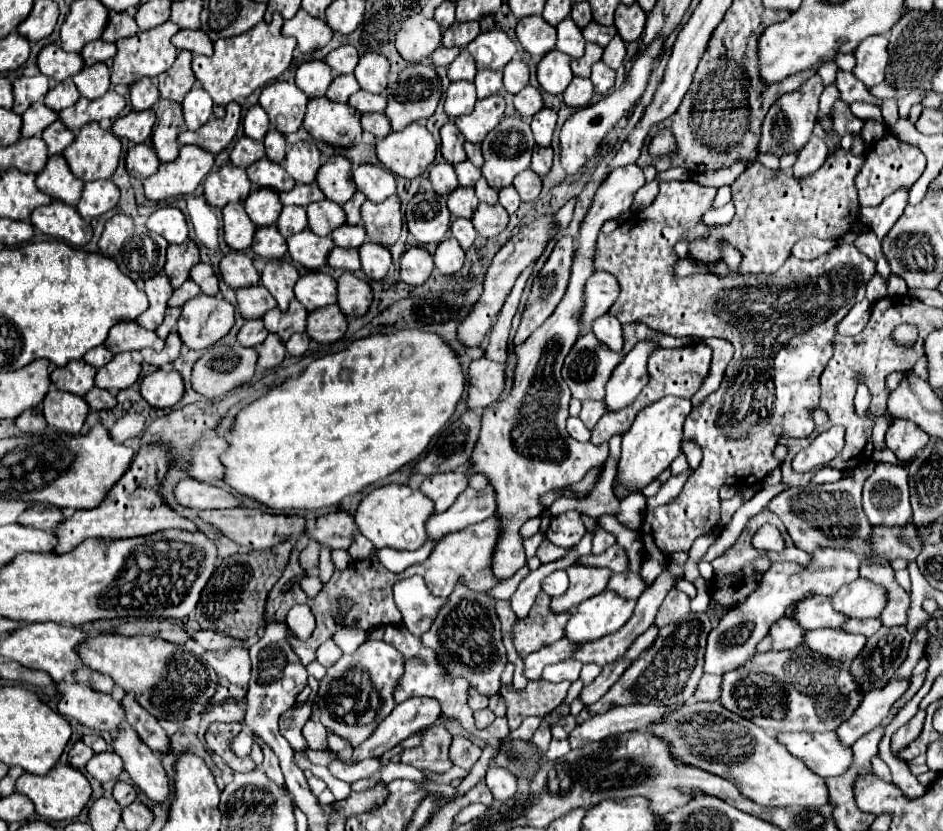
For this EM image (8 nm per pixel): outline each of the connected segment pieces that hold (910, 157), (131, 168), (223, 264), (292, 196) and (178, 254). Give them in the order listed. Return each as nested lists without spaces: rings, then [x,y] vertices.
[[[884,135],[878,143],[870,145],[864,165],[860,169],[860,173],[862,171],[868,173],[868,181],[864,181],[862,177],[855,178],[860,205],[880,205],[882,199],[888,197],[890,193],[894,193],[898,187],[912,187],[916,183],[916,179],[922,175],[924,167],[926,167],[926,157],[918,147],[904,143],[894,135]]]
[[[138,143],[134,147],[128,149],[126,153],[126,169],[132,177],[136,179],[148,179],[150,175],[154,175],[160,167],[160,159],[156,155],[156,151],[152,149],[152,145],[148,143]]]
[[[230,251],[228,255],[224,255],[222,261],[220,261],[220,271],[222,271],[224,283],[232,289],[258,285],[258,281],[260,281],[260,275],[254,269],[252,259],[244,253]]]
[[[310,183],[310,185],[296,185],[292,191],[286,191],[286,193],[280,193],[280,201],[284,205],[310,205],[314,201],[322,201],[326,199],[324,193],[316,187],[316,183]]]
[[[188,239],[182,245],[170,245],[168,247],[168,257],[166,257],[166,275],[170,279],[170,285],[178,289],[188,277],[190,269],[200,261],[200,249],[198,245]]]

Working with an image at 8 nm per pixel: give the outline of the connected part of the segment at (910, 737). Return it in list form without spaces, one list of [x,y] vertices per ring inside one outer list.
[[[918,711],[904,727],[900,727],[894,735],[892,735],[892,753],[896,755],[900,749],[904,749],[906,745],[910,745],[922,731],[922,725],[924,725],[924,717],[926,717],[926,711]]]

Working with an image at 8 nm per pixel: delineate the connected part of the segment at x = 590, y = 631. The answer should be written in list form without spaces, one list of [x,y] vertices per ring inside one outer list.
[[[602,591],[600,595],[582,601],[566,623],[566,637],[576,643],[596,641],[604,635],[618,631],[634,613],[636,601],[622,599],[614,591]]]

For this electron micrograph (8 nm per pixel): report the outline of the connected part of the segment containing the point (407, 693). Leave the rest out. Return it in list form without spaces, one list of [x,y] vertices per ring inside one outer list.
[[[386,625],[384,627],[384,641],[394,645],[402,655],[404,655],[404,663],[406,663],[406,671],[404,671],[404,677],[400,679],[400,685],[394,693],[394,699],[396,703],[402,703],[410,697],[434,697],[440,707],[442,707],[442,715],[448,715],[448,717],[454,717],[458,723],[462,723],[462,727],[482,739],[484,743],[492,737],[506,737],[510,733],[508,722],[506,717],[496,717],[494,722],[486,729],[476,729],[474,727],[474,717],[472,717],[472,709],[466,705],[466,689],[468,689],[468,683],[464,677],[452,677],[448,673],[448,669],[444,669],[444,665],[440,663],[438,655],[434,655],[434,651],[430,651],[430,647],[424,647],[422,641],[412,635],[404,625]]]

